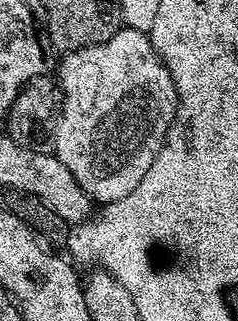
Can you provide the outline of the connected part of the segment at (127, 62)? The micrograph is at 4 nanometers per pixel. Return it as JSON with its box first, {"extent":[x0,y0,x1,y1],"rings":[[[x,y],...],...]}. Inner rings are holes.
{"extent":[53,26,179,205],"rings":[[[126,26],[120,27],[118,32],[114,32],[108,40],[102,40],[100,44],[85,44],[70,49],[64,56],[67,57],[60,62],[59,76],[57,75],[57,83],[61,93],[61,107],[53,124],[53,155],[62,162],[65,170],[69,170],[69,174],[73,174],[77,186],[81,186],[81,190],[85,190],[85,194],[90,196],[92,201],[104,205],[123,200],[125,194],[130,194],[137,186],[137,182],[141,182],[141,178],[145,178],[145,170],[149,170],[149,166],[153,166],[153,158],[157,158],[161,146],[167,140],[167,131],[170,130],[172,124],[176,123],[179,95],[175,92],[173,78],[167,67],[163,65],[162,58],[155,53],[150,35]]]}

